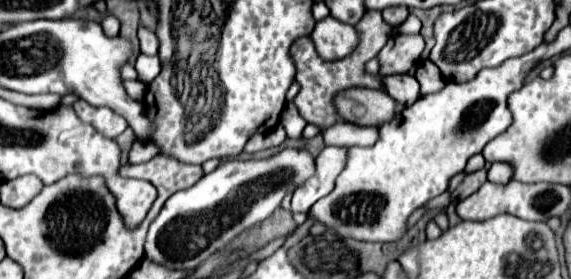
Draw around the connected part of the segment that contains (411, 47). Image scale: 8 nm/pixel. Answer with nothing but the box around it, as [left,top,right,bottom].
[380,34,424,74]

